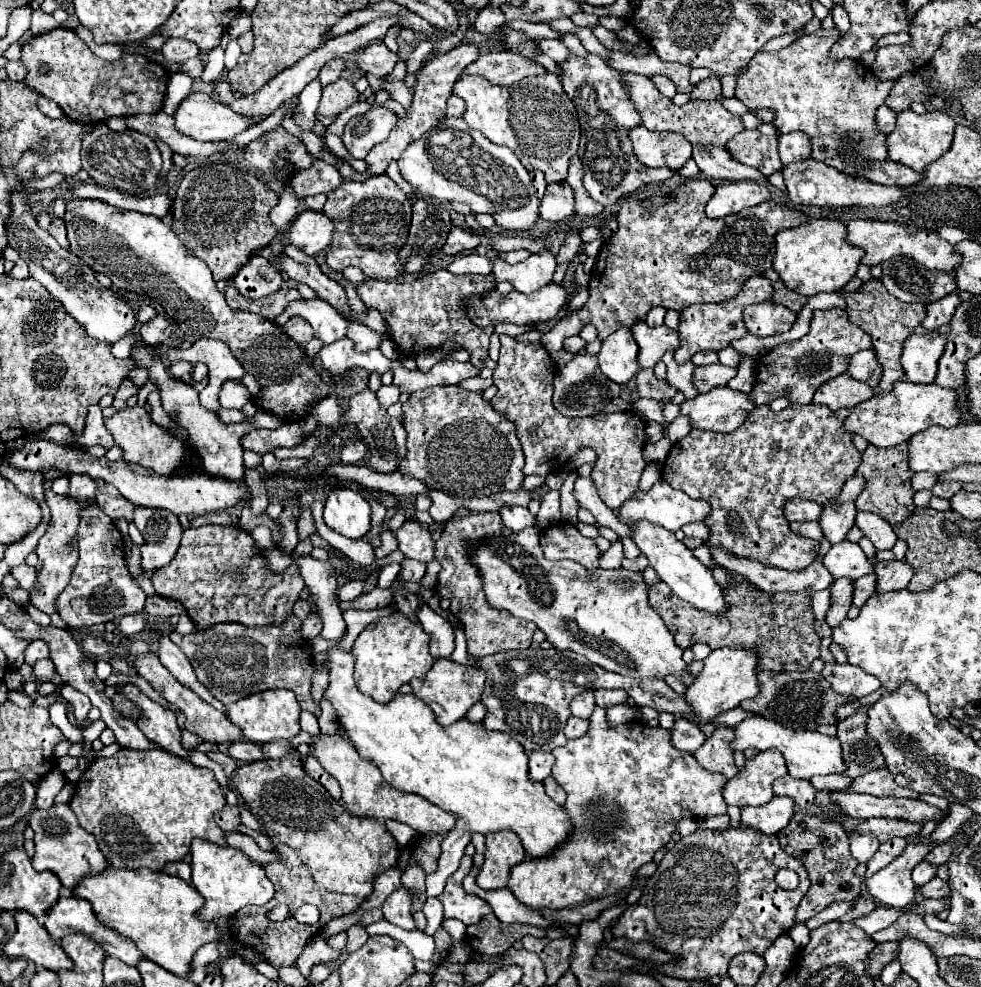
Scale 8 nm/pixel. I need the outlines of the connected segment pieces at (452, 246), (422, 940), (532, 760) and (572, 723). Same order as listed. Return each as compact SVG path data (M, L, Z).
M457 226L457 228L451 228L451 232L447 236L447 242L445 242L445 246L441 250L445 254L449 254L449 256L455 256L455 254L459 254L463 250L475 250L479 244L481 244L479 236L475 236L473 232L463 230L463 228Z
M385 920L381 922L375 922L375 924L369 924L367 926L367 932L373 936L373 934L387 934L399 942L403 942L411 954L419 960L431 960L433 952L435 952L435 942L433 942L433 936L427 936L425 932L421 930L401 930Z
M531 752L529 754L529 776L535 782L543 782L547 776L551 776L551 766L555 762L555 756L551 752Z
M571 716L567 720L567 726L565 726L565 736L567 738L579 738L579 736L583 736L587 732L587 728L589 728L589 720L587 718Z

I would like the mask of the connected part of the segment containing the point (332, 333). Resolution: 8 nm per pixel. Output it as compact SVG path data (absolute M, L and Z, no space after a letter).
M313 298L313 300L295 300L291 302L283 314L275 318L274 322L277 325L284 325L291 316L301 316L305 318L317 338L321 338L325 344L331 344L339 338L343 338L347 334L347 326L349 322L345 318L341 318L341 314L337 314L337 310L333 310L333 306L329 306L325 300L319 300L319 298Z

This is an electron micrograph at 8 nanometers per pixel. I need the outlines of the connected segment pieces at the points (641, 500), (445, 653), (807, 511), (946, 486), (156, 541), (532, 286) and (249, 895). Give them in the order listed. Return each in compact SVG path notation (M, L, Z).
M659 478L649 492L639 492L637 490L637 494L633 498L629 498L629 502L625 502L625 506L621 506L619 520L623 524L629 524L633 520L649 520L649 522L657 522L659 526L663 526L669 532L675 532L689 522L703 522L709 514L711 514L709 502L693 500L685 492L671 488L663 478Z
M427 604L419 606L417 618L423 624L425 632L431 634L431 644L429 644L431 656L433 658L449 658L451 660L451 654L455 650L455 636L453 636L451 624L443 616L433 612Z
M791 498L785 502L783 514L789 522L805 522L805 520L819 520L821 516L821 506L813 500L803 500L803 498Z
M941 480L941 482L937 482L937 484L933 486L931 492L933 492L935 496L939 496L939 498L949 500L951 496L955 496L955 494L961 490L961 486L963 486L961 482L943 482L943 480Z
M135 508L133 522L145 538L145 544L141 546L141 564L145 572L153 572L169 564L179 548L183 534L177 516L169 514L169 510Z
M489 250L486 254L487 258L493 262L493 278L495 284L499 282L509 282L513 286L513 290L523 292L523 294L531 294L535 290L539 290L541 286L551 282L551 276L555 272L555 256L545 250L545 252L537 252L531 254L527 260L511 266L505 264L497 256L497 251Z
M193 840L191 842L191 868L193 868L193 886L205 898L205 904L199 908L199 920L219 920L231 918L241 908L249 904L267 904L273 898L273 884L265 876L261 864L255 864L245 856L241 850L235 848L221 848L207 840Z

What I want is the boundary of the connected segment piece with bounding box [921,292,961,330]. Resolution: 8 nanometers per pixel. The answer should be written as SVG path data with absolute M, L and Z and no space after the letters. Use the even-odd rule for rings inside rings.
M953 292L945 298L941 298L941 302L933 302L927 306L927 318L923 320L923 328L927 330L937 330L943 324L949 324L953 318L953 312L957 310L957 306L961 304L959 292Z

